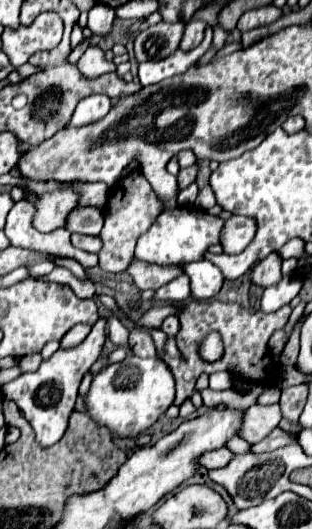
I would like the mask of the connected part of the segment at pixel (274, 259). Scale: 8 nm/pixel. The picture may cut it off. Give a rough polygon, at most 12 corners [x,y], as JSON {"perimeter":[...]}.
{"perimeter":[[271,253],[253,269],[253,283],[269,287],[281,281],[281,255]]}

